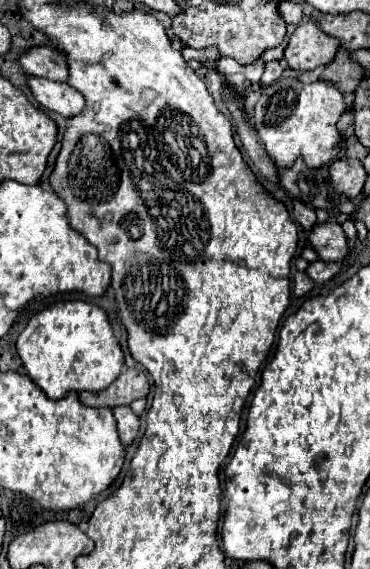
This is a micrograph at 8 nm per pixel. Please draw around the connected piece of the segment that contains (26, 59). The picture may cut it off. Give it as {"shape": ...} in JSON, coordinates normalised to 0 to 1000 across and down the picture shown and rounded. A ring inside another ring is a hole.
{"shape":[[[105,81],[105,84],[78,88],[57,102],[51,112],[84,134],[132,137],[132,141],[149,141],[149,144],[181,144],[186,116],[176,109],[181,109],[181,102],[154,84],[143,84],[143,81]]]}

